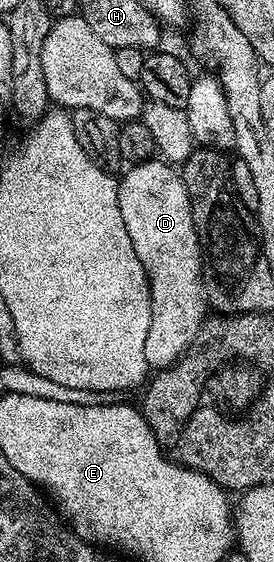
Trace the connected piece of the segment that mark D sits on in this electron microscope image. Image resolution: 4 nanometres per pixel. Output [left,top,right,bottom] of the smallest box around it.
[116,158,204,370]

